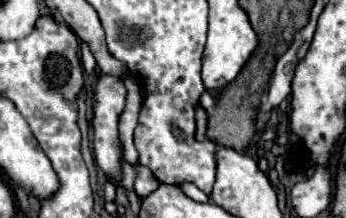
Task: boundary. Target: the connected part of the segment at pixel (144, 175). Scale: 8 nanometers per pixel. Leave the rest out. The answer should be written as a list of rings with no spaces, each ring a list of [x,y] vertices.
[[[138,165],[136,167],[136,183],[134,183],[134,189],[138,193],[138,197],[146,197],[150,195],[152,191],[158,189],[158,179],[152,175],[152,171],[148,167],[142,167]]]

